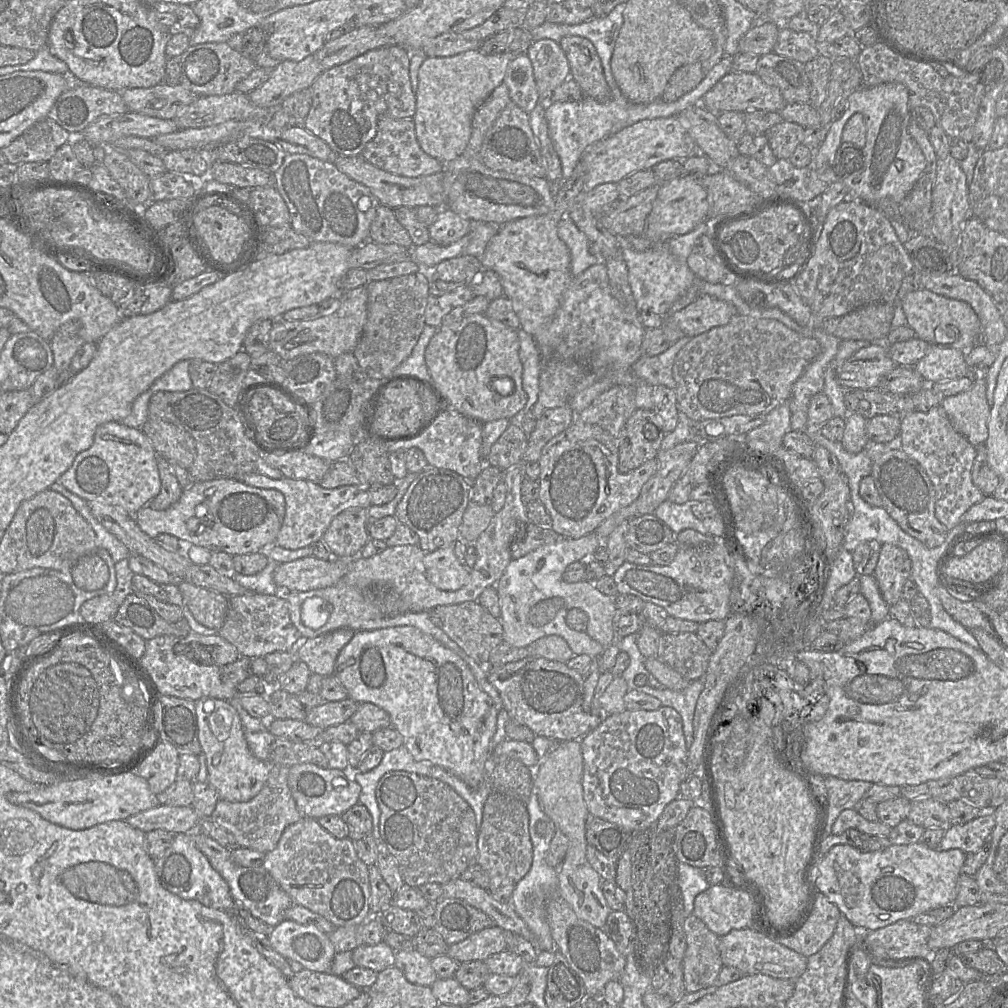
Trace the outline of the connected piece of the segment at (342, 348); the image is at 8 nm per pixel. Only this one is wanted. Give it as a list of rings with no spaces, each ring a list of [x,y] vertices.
[[[358,287],[339,293],[340,305],[330,314],[311,320],[274,320],[269,335],[269,350],[285,361],[311,353],[323,353],[335,359],[343,353],[353,352],[367,321],[367,299],[366,287]]]

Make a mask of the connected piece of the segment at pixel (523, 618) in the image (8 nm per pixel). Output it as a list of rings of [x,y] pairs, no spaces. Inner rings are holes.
[[[591,533],[579,539],[564,539],[544,545],[521,558],[512,559],[495,584],[503,641],[520,648],[528,647],[544,636],[558,635],[566,640],[574,655],[586,654],[592,658],[598,658],[606,647],[614,643],[617,639],[615,620],[619,616],[614,597],[603,594],[588,580],[568,583],[562,579],[568,565],[586,561],[605,540]],[[571,608],[582,609],[588,615],[586,632],[574,630],[567,624],[566,614]]]

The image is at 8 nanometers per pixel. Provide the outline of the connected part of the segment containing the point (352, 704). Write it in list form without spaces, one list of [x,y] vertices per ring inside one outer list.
[[[351,698],[327,702],[306,709],[305,721],[316,729],[326,729],[334,725],[348,722],[356,712],[359,703]]]

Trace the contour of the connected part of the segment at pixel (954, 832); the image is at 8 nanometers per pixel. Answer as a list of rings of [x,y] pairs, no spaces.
[[[983,811],[977,818],[964,824],[950,824],[945,828],[939,849],[960,849],[965,854],[978,852],[991,836],[995,818],[991,811]]]

